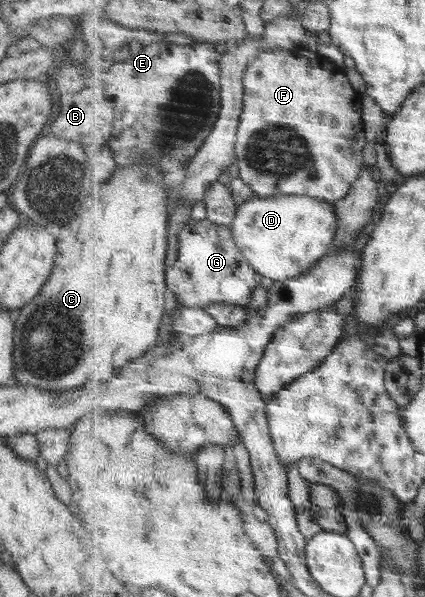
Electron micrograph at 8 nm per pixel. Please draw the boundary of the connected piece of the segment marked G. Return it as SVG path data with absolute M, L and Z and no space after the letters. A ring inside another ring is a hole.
M206 218L204 220L190 219L179 232L179 258L175 265L167 270L167 281L170 291L178 295L184 305L192 308L209 308L212 304L228 303L238 306L249 306L254 296L254 290L262 284L264 275L260 274L250 261L244 257L243 248L236 242L232 225L221 225Z

